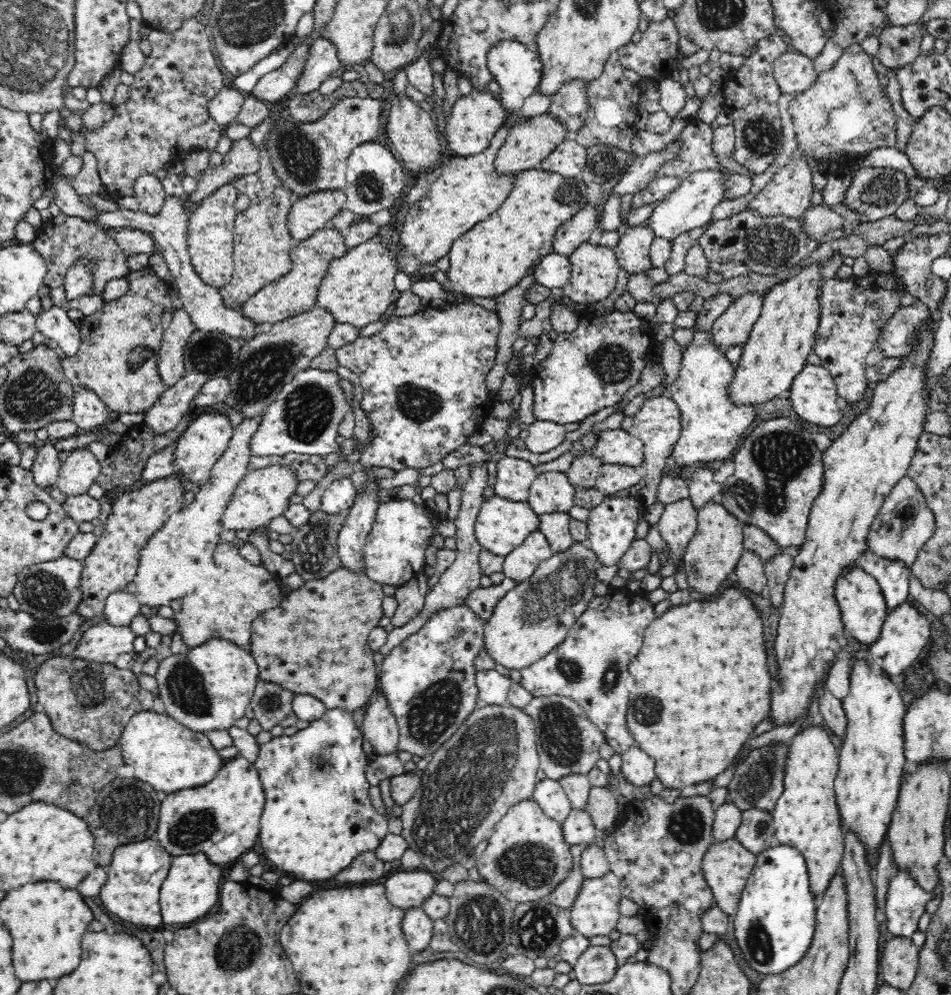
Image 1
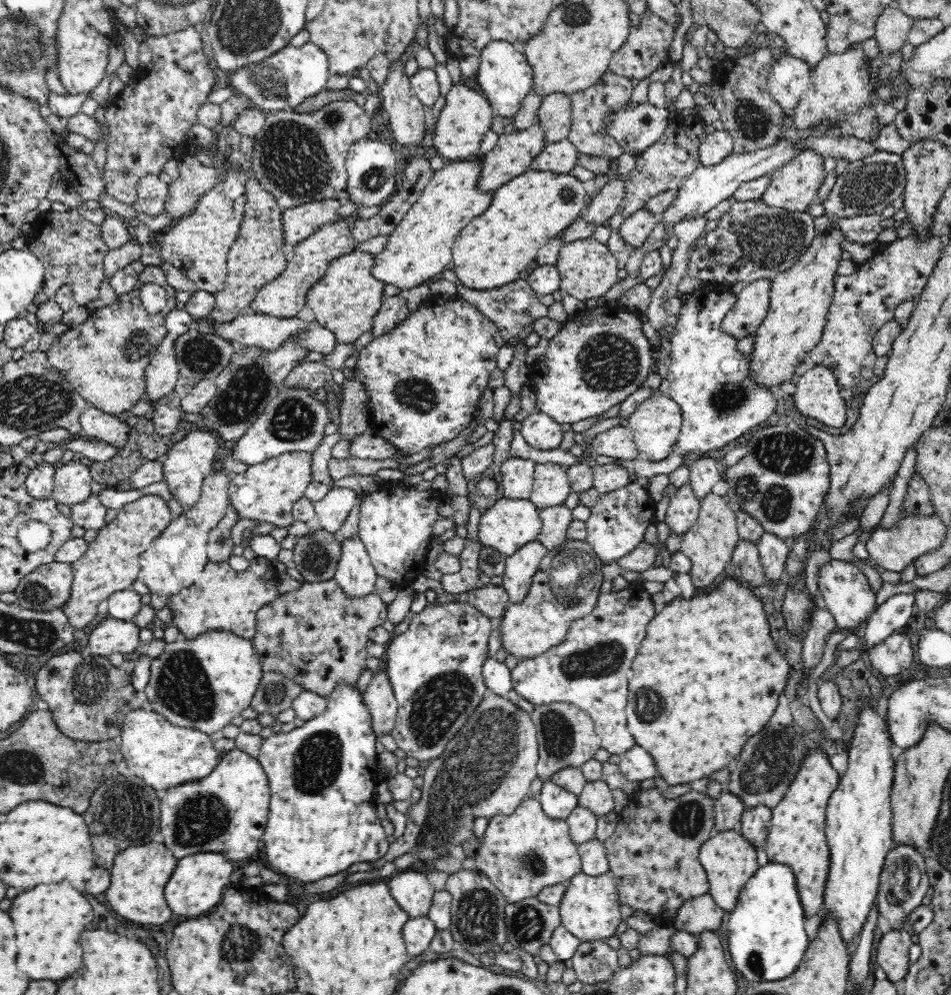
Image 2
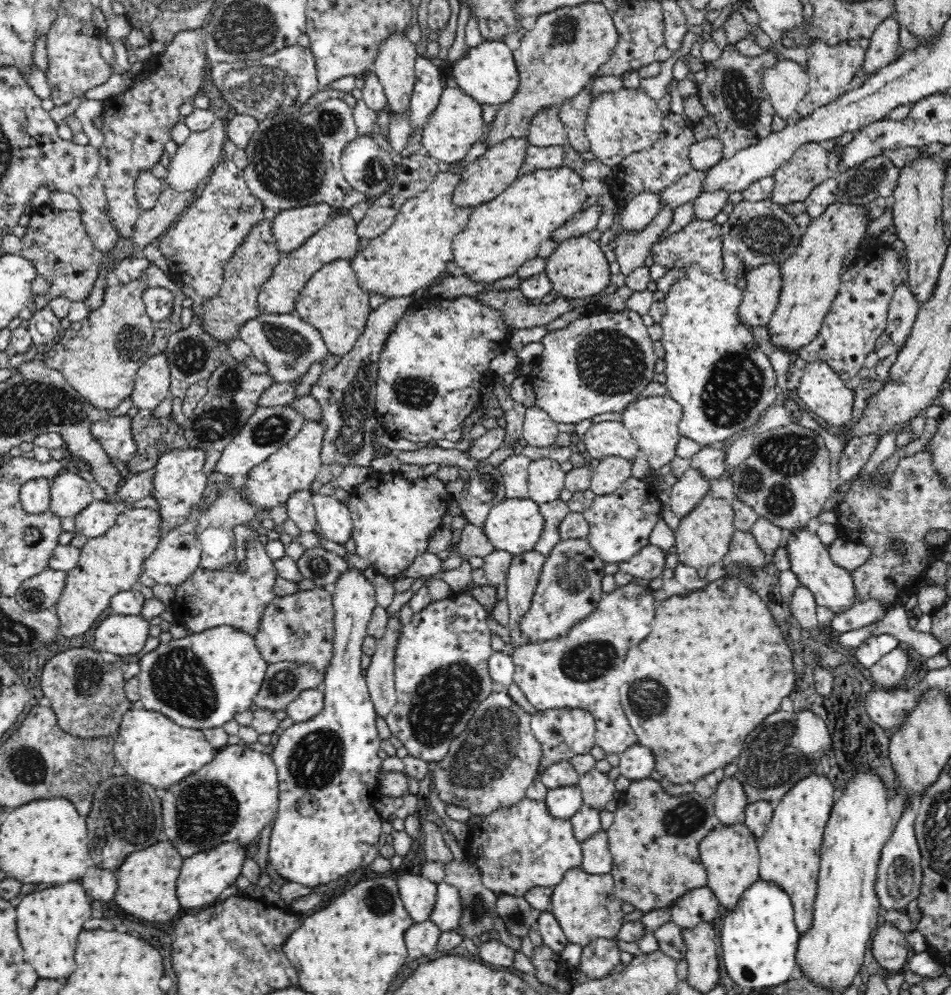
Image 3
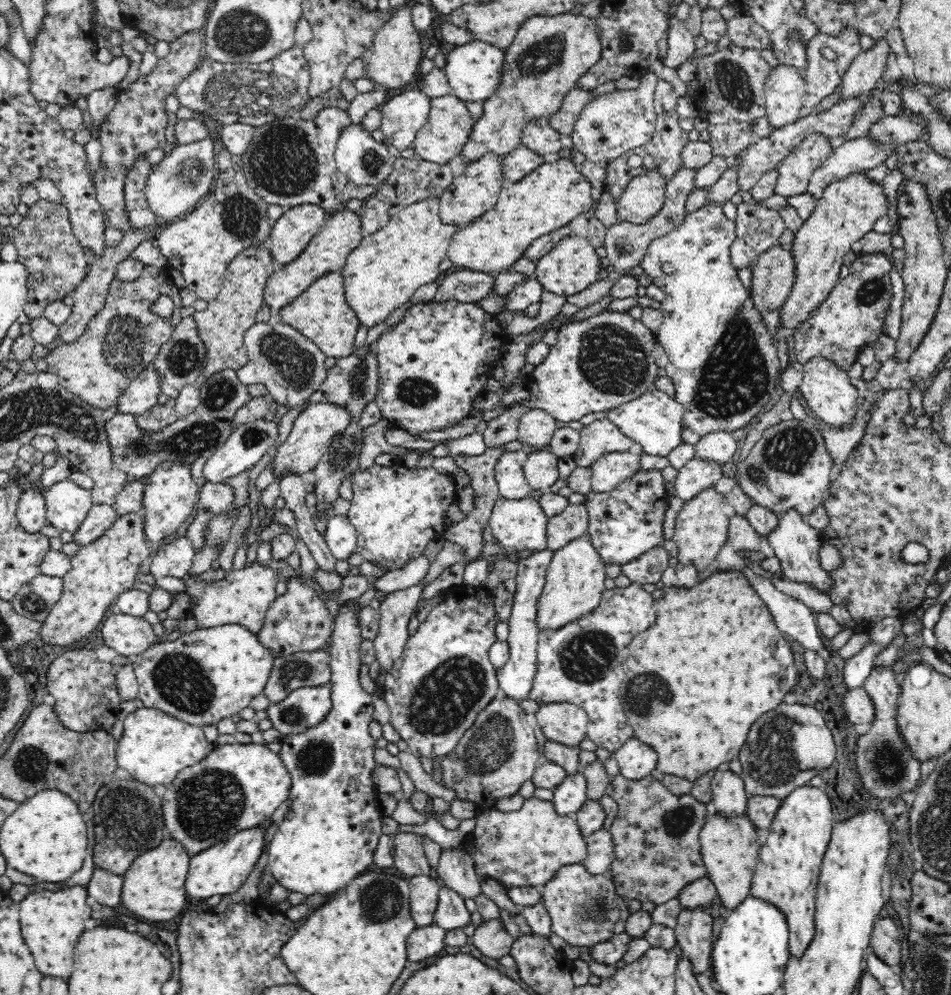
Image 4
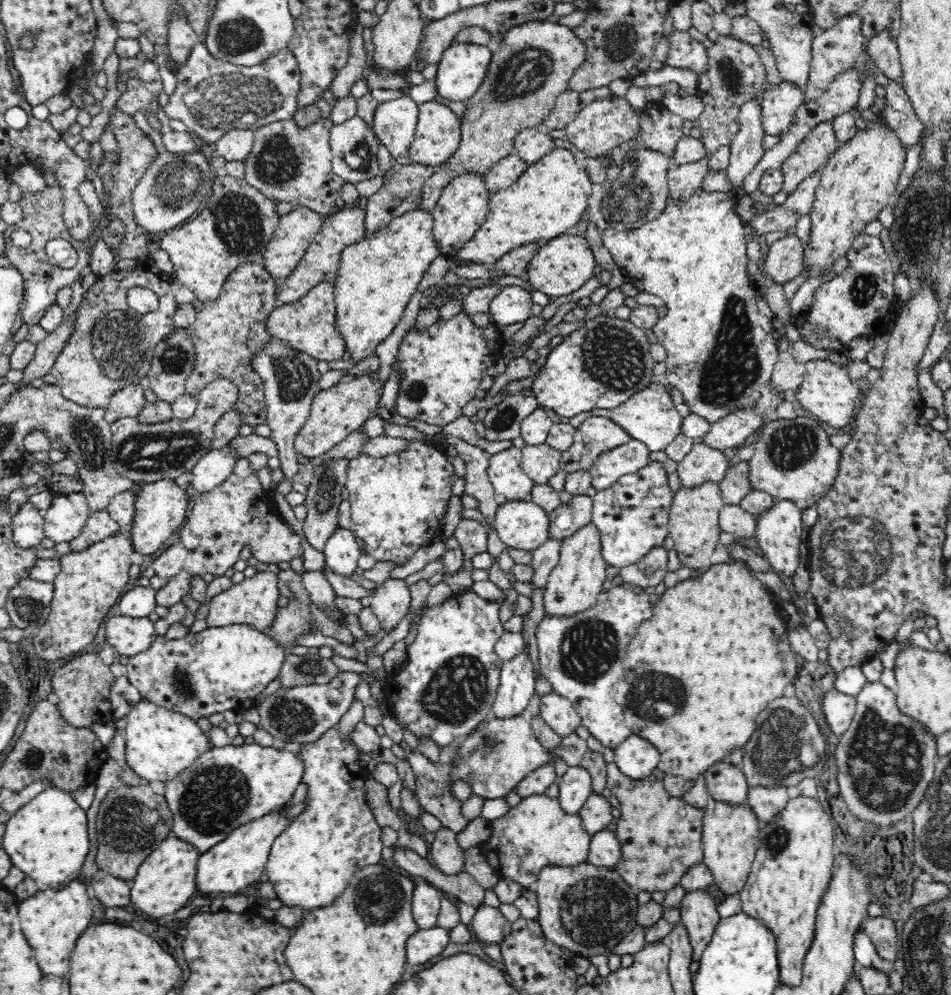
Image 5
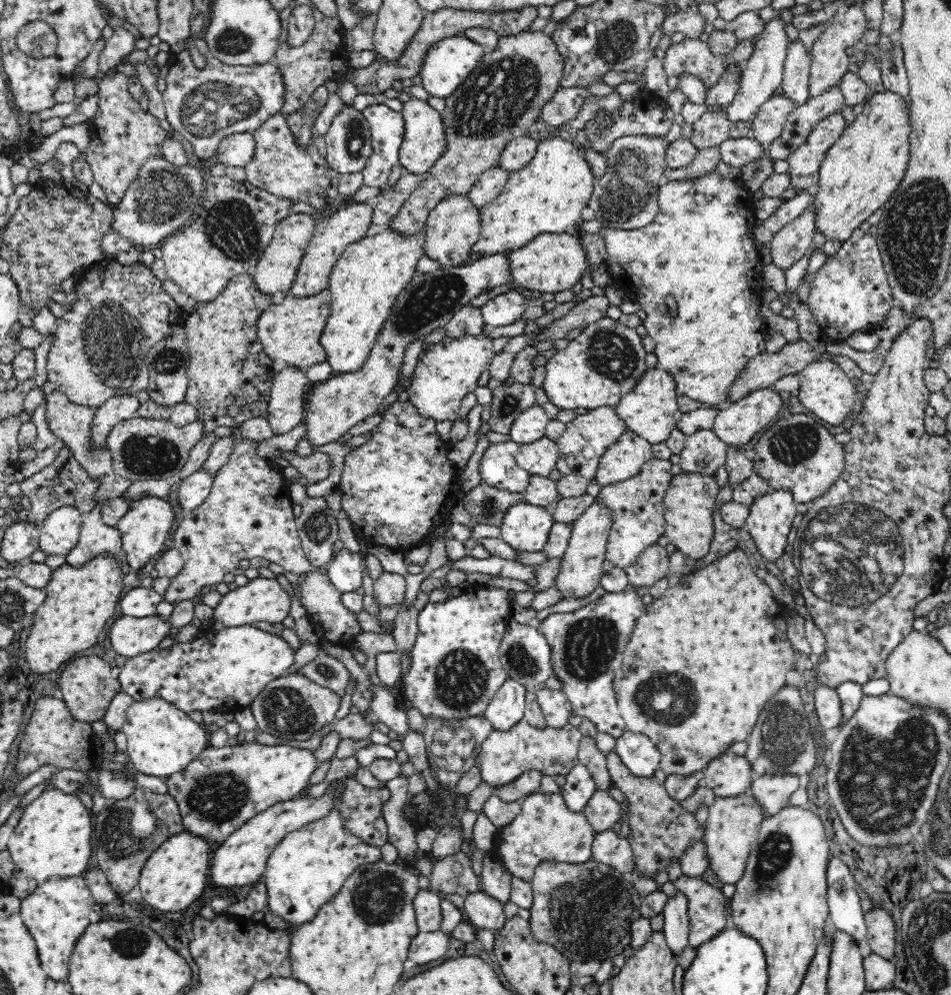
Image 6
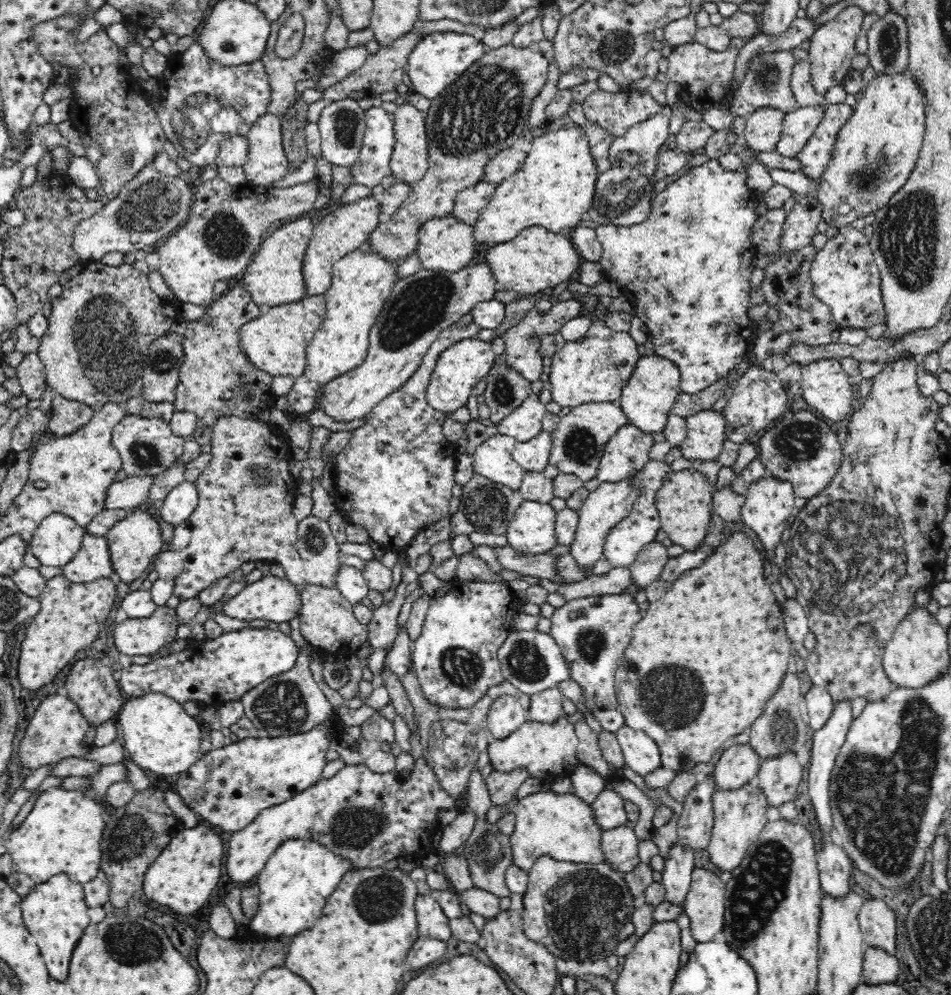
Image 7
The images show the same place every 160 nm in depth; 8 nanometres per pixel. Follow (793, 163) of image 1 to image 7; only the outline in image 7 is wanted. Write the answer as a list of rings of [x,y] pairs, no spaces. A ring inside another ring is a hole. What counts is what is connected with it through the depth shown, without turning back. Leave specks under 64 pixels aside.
[[[845,102],[826,104],[820,125],[808,140],[806,146],[797,154],[802,163],[803,173],[814,181],[821,179],[831,159],[838,133],[852,117],[853,108]]]

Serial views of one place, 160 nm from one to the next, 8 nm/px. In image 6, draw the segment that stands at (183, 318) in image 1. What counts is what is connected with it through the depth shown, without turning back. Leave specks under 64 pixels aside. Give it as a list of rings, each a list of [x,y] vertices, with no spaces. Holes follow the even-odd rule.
[[[135,395],[108,398],[95,410],[94,420],[90,426],[90,443],[96,449],[105,449],[109,432],[119,422],[134,418],[140,405]]]

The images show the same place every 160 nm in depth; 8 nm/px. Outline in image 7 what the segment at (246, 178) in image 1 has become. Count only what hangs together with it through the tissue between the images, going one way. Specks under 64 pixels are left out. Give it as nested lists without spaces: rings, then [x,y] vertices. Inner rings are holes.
[[[238,279],[228,292],[207,307],[207,313],[198,322],[186,324],[188,329],[182,336],[185,358],[180,366],[173,404],[176,411],[188,411],[196,415],[197,427],[192,440],[200,446],[211,442],[212,428],[221,416],[269,421],[276,398],[270,387],[273,376],[254,367],[238,345],[242,326],[257,316],[258,305]]]

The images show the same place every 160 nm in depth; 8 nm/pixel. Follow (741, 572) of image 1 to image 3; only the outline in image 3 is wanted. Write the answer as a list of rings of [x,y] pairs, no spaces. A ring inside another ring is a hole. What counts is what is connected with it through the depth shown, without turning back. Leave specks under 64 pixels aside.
[[[736,529],[730,542],[727,562],[740,562],[744,567],[760,569],[765,566],[765,553],[750,531]]]

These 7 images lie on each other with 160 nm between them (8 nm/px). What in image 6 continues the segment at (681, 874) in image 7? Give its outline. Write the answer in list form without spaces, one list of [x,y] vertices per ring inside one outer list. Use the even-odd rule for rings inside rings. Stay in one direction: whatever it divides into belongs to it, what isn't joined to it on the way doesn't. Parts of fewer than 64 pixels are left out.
[[[679,888],[666,900],[663,908],[663,933],[669,949],[678,956],[689,944],[688,897]]]

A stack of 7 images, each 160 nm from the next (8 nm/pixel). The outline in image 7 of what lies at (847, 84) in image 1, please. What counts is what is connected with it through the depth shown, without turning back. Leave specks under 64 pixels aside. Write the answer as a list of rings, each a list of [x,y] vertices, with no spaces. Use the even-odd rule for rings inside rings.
[[[846,6],[826,24],[820,25],[811,36],[808,63],[811,65],[811,78],[814,89],[824,95],[830,87],[842,85],[851,69],[851,60],[857,54],[856,38],[862,30],[865,12],[859,6]]]

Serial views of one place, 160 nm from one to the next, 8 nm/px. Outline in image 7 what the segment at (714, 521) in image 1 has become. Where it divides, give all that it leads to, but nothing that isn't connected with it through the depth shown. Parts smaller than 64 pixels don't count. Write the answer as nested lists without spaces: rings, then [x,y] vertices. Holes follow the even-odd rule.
[[[671,470],[662,480],[662,486],[656,490],[654,504],[660,515],[661,528],[672,543],[682,546],[684,551],[697,551],[709,532],[714,488],[714,484],[698,471],[681,470],[676,472]]]

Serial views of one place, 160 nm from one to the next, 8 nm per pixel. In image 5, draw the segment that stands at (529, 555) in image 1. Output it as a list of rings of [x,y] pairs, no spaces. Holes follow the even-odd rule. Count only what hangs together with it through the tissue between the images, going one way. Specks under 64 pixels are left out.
[[[549,537],[547,542],[532,551],[531,566],[534,568],[534,576],[531,580],[536,588],[547,586],[548,576],[558,565],[561,550],[562,541]],[[520,653],[516,660],[504,661],[502,666],[497,695],[492,706],[494,717],[509,719],[513,716],[525,715],[528,702],[534,694],[534,664],[528,653]]]

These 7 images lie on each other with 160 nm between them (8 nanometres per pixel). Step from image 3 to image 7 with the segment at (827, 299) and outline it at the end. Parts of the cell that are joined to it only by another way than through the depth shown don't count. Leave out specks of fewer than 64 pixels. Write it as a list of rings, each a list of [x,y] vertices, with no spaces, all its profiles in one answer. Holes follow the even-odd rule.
[[[876,73],[873,80],[865,81],[864,87],[857,96],[849,122],[838,133],[831,159],[819,180],[817,200],[820,201],[822,218],[826,224],[840,228],[858,218],[864,218],[886,203],[906,185],[910,173],[918,162],[919,152],[923,145],[926,129],[927,98],[922,85],[912,73],[899,73],[896,76]]]

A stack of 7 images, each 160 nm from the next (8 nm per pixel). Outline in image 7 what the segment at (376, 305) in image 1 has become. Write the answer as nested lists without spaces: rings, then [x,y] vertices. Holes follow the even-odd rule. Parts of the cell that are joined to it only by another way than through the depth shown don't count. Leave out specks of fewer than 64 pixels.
[[[324,295],[303,298],[300,302],[270,307],[266,314],[253,318],[239,333],[238,345],[254,367],[270,376],[297,377],[306,370],[306,347],[323,324],[326,314]]]

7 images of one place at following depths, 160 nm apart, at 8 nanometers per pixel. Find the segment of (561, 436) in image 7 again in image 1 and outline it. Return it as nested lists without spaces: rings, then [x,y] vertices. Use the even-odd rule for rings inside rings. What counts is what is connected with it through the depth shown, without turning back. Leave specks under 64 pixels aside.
[[[609,429],[597,435],[595,456],[603,464],[622,464],[642,469],[643,452],[642,441],[638,440],[630,430]]]

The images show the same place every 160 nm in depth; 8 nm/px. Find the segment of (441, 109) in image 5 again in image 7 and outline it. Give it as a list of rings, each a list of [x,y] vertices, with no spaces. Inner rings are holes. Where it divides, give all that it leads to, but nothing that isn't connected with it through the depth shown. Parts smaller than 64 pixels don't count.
[[[405,102],[391,117],[395,144],[389,162],[390,172],[397,183],[418,183],[428,168],[425,114]]]

